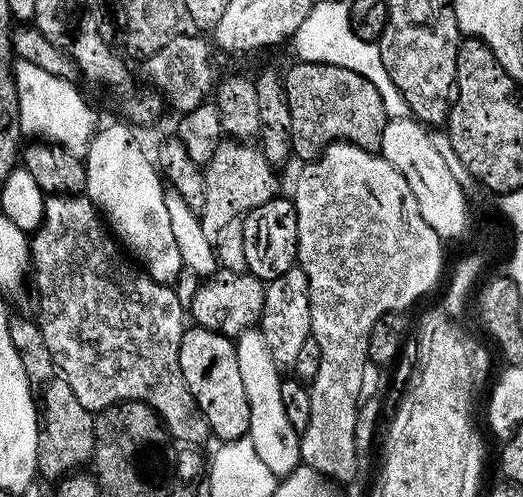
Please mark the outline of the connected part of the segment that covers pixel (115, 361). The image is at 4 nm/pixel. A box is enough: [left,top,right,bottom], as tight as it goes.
[30,193,210,444]

